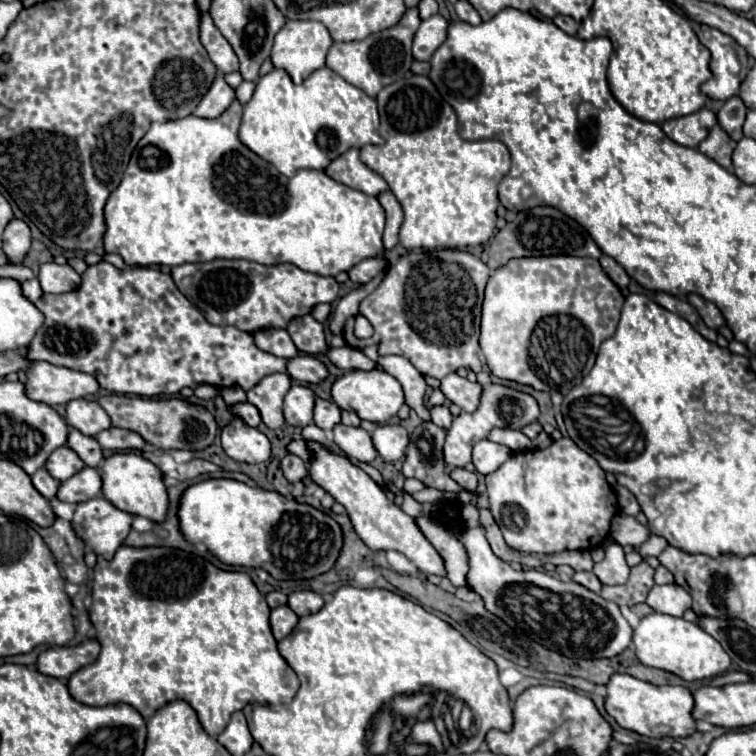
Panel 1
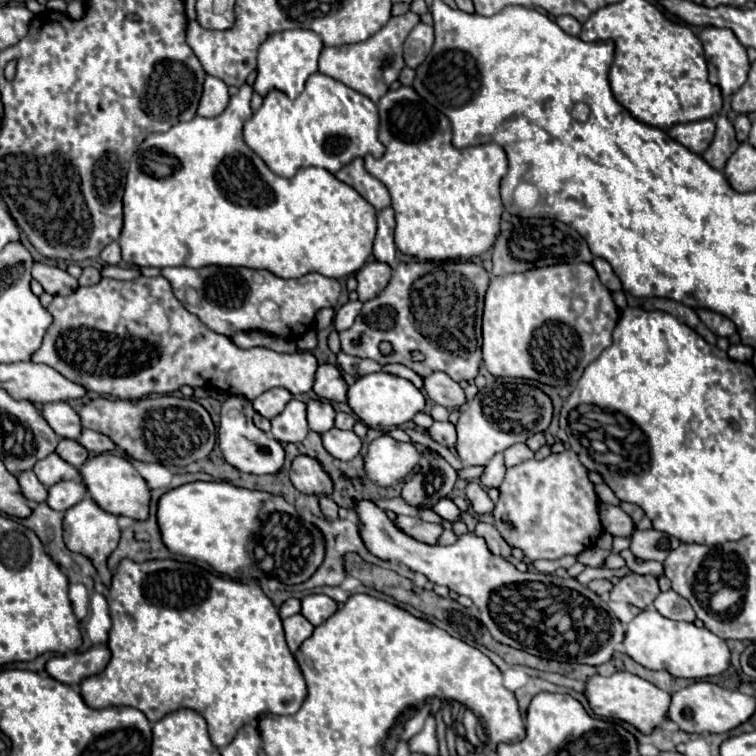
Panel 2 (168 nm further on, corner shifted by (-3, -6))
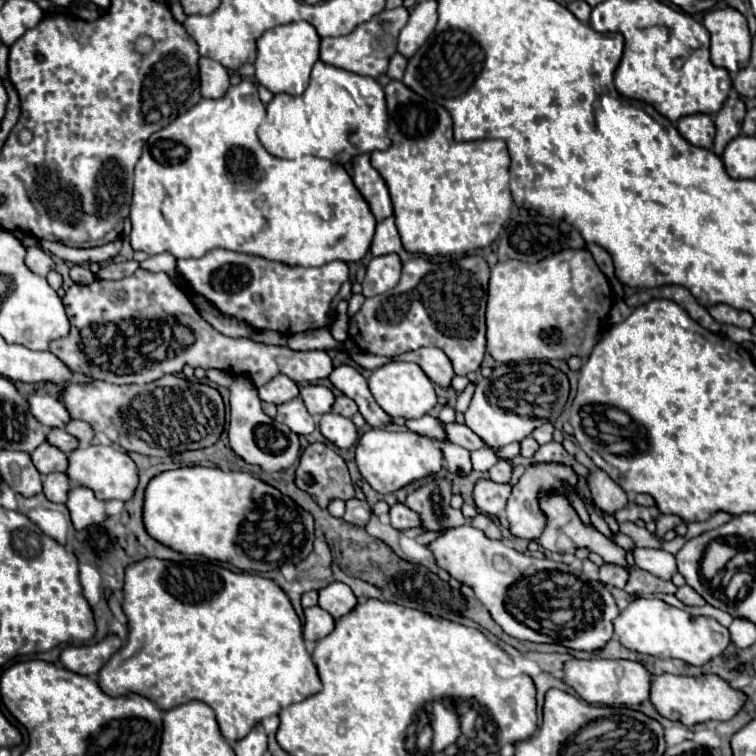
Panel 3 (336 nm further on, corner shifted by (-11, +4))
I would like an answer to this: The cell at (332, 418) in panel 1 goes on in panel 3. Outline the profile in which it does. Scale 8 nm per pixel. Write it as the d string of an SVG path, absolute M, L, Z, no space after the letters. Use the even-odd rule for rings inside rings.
M311 384L301 388L301 398L305 400L305 406L313 416L323 416L323 414L331 412L333 402L335 402L335 396L333 396L333 392L329 388L311 386Z

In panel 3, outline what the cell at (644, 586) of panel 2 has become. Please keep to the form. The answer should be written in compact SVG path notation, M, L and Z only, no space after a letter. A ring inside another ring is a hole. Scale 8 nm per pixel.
M635 568L633 572L629 572L629 580L623 588L629 594L639 594L639 596L649 596L653 592L667 592L667 594L675 594L675 584L671 580L661 580L657 576L653 576L647 570Z

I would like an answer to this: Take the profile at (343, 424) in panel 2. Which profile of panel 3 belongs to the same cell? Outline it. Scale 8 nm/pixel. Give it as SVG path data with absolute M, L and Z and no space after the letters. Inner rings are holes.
M337 396L335 404L333 404L333 412L341 414L345 418L353 418L353 414L357 412L357 404L347 396Z

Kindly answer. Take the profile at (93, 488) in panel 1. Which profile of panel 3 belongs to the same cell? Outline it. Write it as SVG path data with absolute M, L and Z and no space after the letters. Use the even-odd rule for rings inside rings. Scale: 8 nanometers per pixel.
M55 472L55 474L43 476L43 494L51 502L67 502L69 488L71 488L69 476L63 474L63 472Z

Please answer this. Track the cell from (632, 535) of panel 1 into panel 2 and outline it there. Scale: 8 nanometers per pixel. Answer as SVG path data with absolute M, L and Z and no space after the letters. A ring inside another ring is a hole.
M599 502L599 518L601 518L603 530L607 530L613 536L631 536L635 530L631 518L619 506Z

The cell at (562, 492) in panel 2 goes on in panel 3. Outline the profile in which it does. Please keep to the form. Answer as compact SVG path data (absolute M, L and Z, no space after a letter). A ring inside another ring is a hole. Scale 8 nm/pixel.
M549 462L549 464L527 466L523 476L519 478L519 482L513 486L513 492L511 492L511 496L507 500L507 508L505 508L507 520L511 524L511 528L509 528L511 534L517 536L517 538L525 538L525 540L539 540L539 536L543 534L543 530L547 526L547 516L539 506L541 494L545 494L545 496L559 494L559 496L567 498L567 492L569 492L569 494L577 494L581 498L577 484L579 484L579 476L569 464Z

